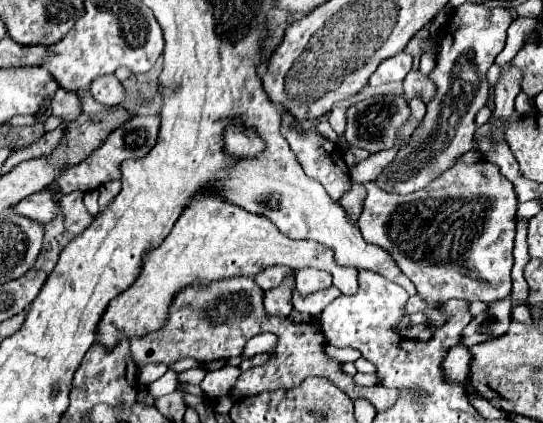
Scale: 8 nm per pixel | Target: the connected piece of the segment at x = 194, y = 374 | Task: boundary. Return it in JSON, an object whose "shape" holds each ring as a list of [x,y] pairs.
{"shape":[[[198,367],[198,369],[188,369],[188,371],[182,371],[178,375],[178,383],[192,383],[192,385],[200,385],[200,381],[204,379],[206,375],[206,369]]]}

